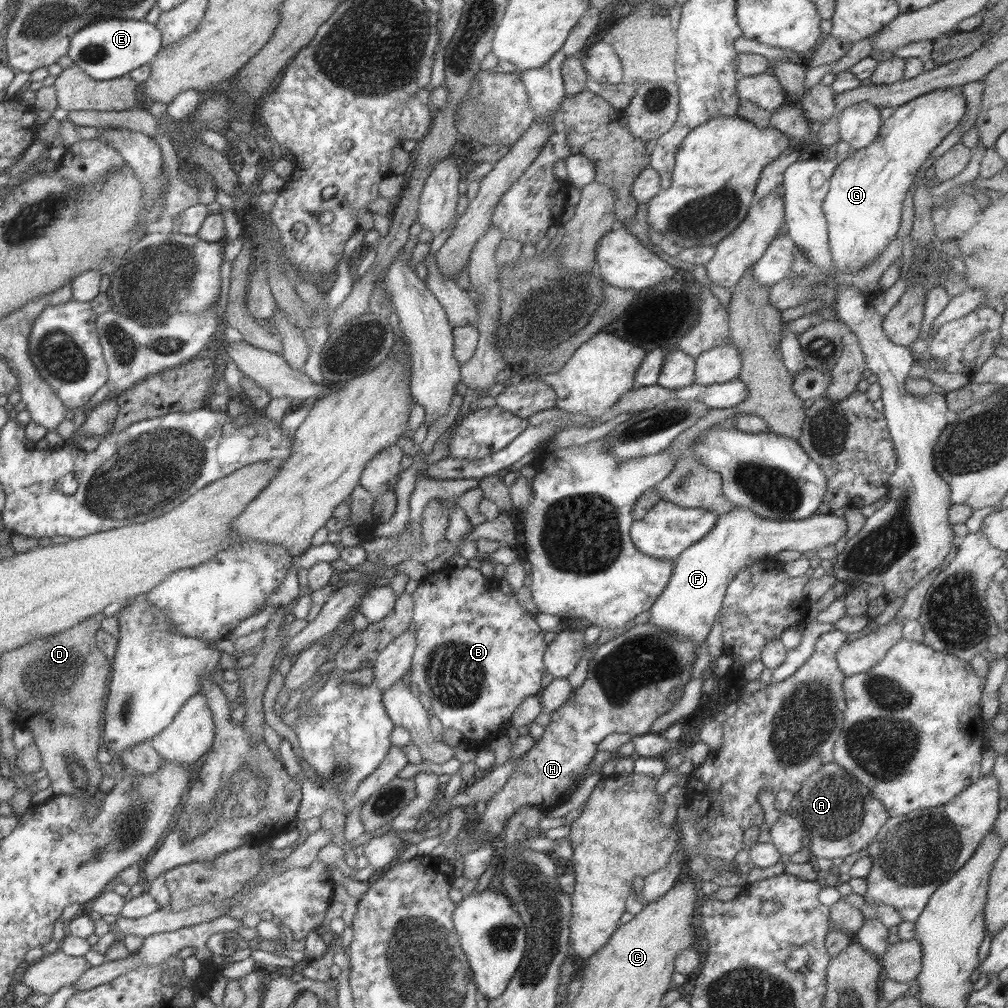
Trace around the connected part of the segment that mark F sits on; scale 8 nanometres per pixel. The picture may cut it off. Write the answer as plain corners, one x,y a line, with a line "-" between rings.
733,508
727,513
719,515
719,520
705,536
697,542
682,550
673,561
673,570
665,588
649,607
649,618
647,623
660,629
671,631
674,636
687,637
695,646
695,658
697,648
705,640
709,632
715,614
720,612
727,585
736,577
739,572
748,566
763,560
765,557
773,557
781,550
793,550
793,552
805,552
818,549
828,544
835,545
836,540
847,530
845,518
837,518
833,514
813,514
806,520
790,520
779,522
773,518
761,518
753,514
749,508

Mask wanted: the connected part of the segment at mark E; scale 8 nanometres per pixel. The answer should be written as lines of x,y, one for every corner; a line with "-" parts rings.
106,17
87,23
87,26
77,30
69,40
66,55
87,76
96,81
109,81
149,63
160,49
160,33
155,25
145,20

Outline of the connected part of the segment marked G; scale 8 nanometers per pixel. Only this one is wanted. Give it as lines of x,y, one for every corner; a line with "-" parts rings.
935,89
912,98
894,108
894,112
882,122
878,136
865,148
850,150
835,167
829,178
829,188
824,196
822,211
826,218
828,245
831,251
835,274
844,268
863,270
870,265
899,230
901,202
913,184
915,173
927,160
931,151
955,128
965,114
965,97
955,89

